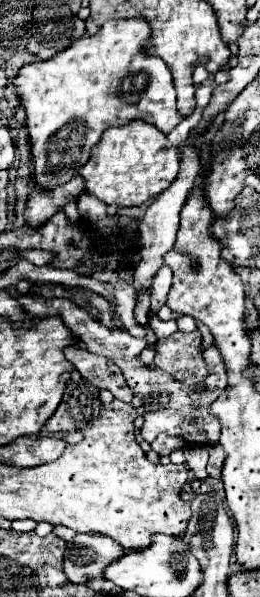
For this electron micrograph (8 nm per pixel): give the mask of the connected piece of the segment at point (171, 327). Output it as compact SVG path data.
M151 317L151 325L153 325L153 333L161 339L161 337L169 337L177 331L177 323L171 321L161 321L159 317Z

